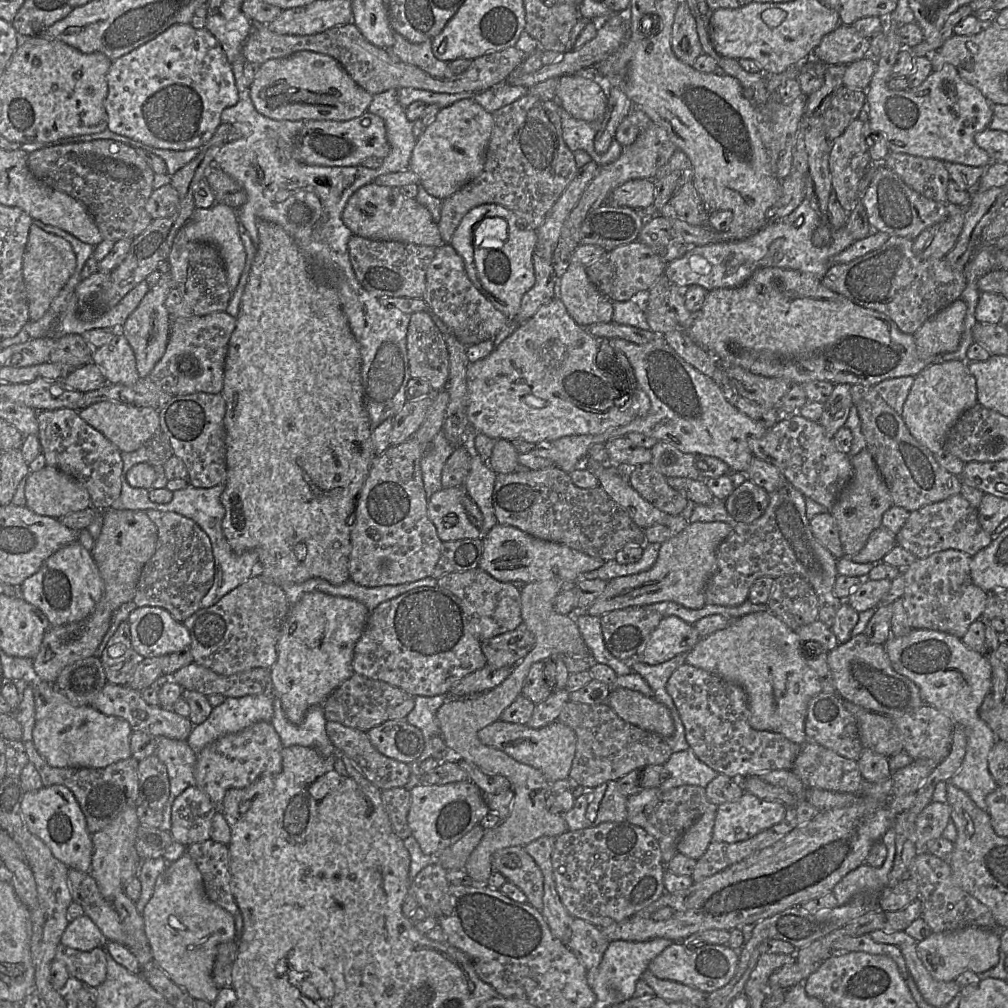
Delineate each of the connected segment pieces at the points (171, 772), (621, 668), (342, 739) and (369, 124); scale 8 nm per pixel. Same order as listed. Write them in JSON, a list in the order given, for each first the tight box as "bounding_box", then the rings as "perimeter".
[{"bounding_box":[154,737,197,809],"perimeter":[[[155,737],[156,738],[156,742],[157,742],[157,748],[156,748],[156,751],[154,754],[156,754],[158,756],[158,758],[165,764],[165,766],[167,767],[167,772],[168,772],[168,777],[169,777],[169,781],[170,781],[170,795],[169,795],[169,798],[166,802],[165,805],[168,805],[168,804],[171,804],[171,809],[172,809],[172,804],[173,804],[173,801],[175,800],[175,798],[177,796],[179,796],[186,788],[188,788],[189,786],[194,786],[194,785],[197,785],[197,782],[196,782],[196,779],[195,779],[195,776],[194,776],[194,765],[196,763],[196,760],[197,760],[197,753],[195,753],[192,748],[188,745],[187,741],[186,740],[177,740],[177,739],[171,739],[171,738],[168,738],[168,737]]]},{"bounding_box":[573,610,632,675],"perimeter":[[[581,610],[576,611],[573,616],[582,638],[591,652],[591,661],[609,666],[617,675],[632,673],[632,668],[625,661],[614,657],[606,648],[600,617],[588,615]]]},{"bounding_box":[326,721,415,791],"perimeter":[[[334,721],[326,722],[326,732],[336,750],[340,750],[351,759],[366,779],[379,790],[383,791],[391,788],[404,787],[408,783],[411,772],[415,769],[415,765],[406,764],[382,755],[372,745],[366,732],[344,726]]]},{"bounding_box":[293,111,389,166],"perimeter":[[[369,111],[347,121],[307,120],[293,140],[294,158],[308,165],[358,166],[369,157],[384,159],[389,151],[385,123]]]}]

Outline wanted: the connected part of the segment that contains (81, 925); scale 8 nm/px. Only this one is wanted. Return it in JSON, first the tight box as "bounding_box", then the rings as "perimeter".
{"bounding_box":[60,915,108,951],"perimeter":[[[86,915],[70,920],[60,944],[80,951],[103,947],[108,942],[99,927]]]}

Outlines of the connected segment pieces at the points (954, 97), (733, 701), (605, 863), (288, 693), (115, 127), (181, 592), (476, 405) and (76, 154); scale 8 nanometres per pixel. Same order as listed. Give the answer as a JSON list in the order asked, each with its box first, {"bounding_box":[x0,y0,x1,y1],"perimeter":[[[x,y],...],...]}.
[{"bounding_box":[865,21,993,168],"perimeter":[[[885,21],[883,31],[886,33],[886,42],[877,61],[876,71],[865,91],[870,129],[884,135],[890,153],[904,153],[938,159],[943,162],[987,168],[993,160],[985,150],[976,144],[975,135],[988,128],[993,117],[993,104],[977,88],[964,81],[954,66],[944,64],[940,70],[933,70],[927,79],[916,88],[905,90],[892,90],[889,88],[888,82],[892,78],[893,66],[897,61],[898,54],[904,49],[895,30],[897,25],[904,24],[889,24]]]},{"bounding_box":[666,663,800,780],"perimeter":[[[684,663],[668,679],[666,691],[671,696],[683,723],[685,738],[689,748],[700,761],[717,773],[723,773],[740,780],[758,776],[758,774],[768,771],[792,769],[799,753],[800,745],[788,740],[779,733],[754,730],[749,724],[747,695],[741,686],[728,682],[703,669]]]},{"bounding_box":[551,821,665,928],"perimeter":[[[628,821],[560,834],[555,837],[551,861],[556,890],[567,911],[598,928],[632,916],[665,893],[665,865],[657,840]]]},{"bounding_box":[270,592,370,724],"perimeter":[[[323,592],[305,594],[288,612],[277,644],[277,658],[270,668],[273,693],[281,703],[288,720],[300,724],[308,709],[325,702],[329,695],[353,674],[352,658],[370,610],[361,602]]]},{"bounding_box":[107,23,239,151],"perimeter":[[[191,23],[175,24],[114,60],[107,73],[107,82],[107,129],[154,149],[186,151],[202,148],[223,123],[222,112],[239,101],[231,63],[218,40],[206,28],[195,28]]]},{"bounding_box":[133,511,215,622],"perimeter":[[[146,511],[157,527],[154,555],[140,574],[133,603],[138,607],[160,607],[183,622],[202,607],[202,598],[213,585],[215,560],[208,535],[193,520],[175,512]]]},{"bounding_box":[466,296,650,445],"perimeter":[[[557,296],[539,308],[539,310],[525,323],[509,335],[498,347],[486,357],[470,363],[467,369],[467,410],[466,414],[472,428],[477,432],[494,439],[519,439],[531,442],[536,445],[545,445],[561,437],[570,435],[597,435],[608,429],[613,429],[630,423],[636,418],[645,416],[650,409],[650,400],[647,394],[640,388],[632,386],[632,392],[622,394],[613,382],[613,369],[611,361],[604,361],[605,366],[610,370],[610,382],[601,371],[600,365],[596,364],[599,356],[600,339],[594,337],[587,328],[578,325],[571,317],[567,308]]]},{"bounding_box":[29,139,155,239],"perimeter":[[[108,139],[54,145],[29,155],[29,168],[42,182],[84,204],[104,239],[135,239],[153,222],[146,210],[155,172],[130,146]]]}]

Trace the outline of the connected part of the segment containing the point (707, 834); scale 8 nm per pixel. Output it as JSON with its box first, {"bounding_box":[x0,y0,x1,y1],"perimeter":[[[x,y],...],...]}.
{"bounding_box":[677,804,718,859],"perimeter":[[[711,804],[709,809],[690,826],[680,838],[677,851],[692,859],[699,859],[713,841],[713,826],[718,805]]]}

